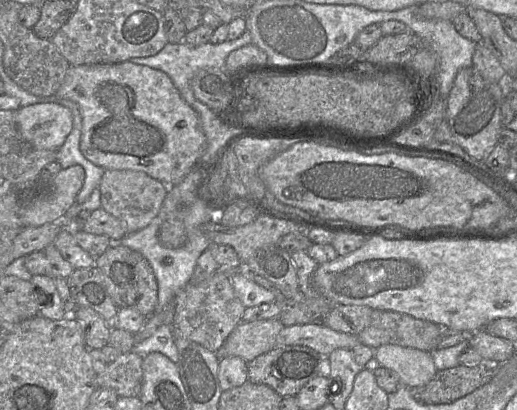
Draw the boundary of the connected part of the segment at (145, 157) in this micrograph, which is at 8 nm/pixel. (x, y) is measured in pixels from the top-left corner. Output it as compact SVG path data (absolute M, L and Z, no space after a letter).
M129 61L70 66L55 98L71 100L78 105L82 116L81 153L105 170L144 172L170 187L179 184L205 152L206 139L197 113L161 70Z

